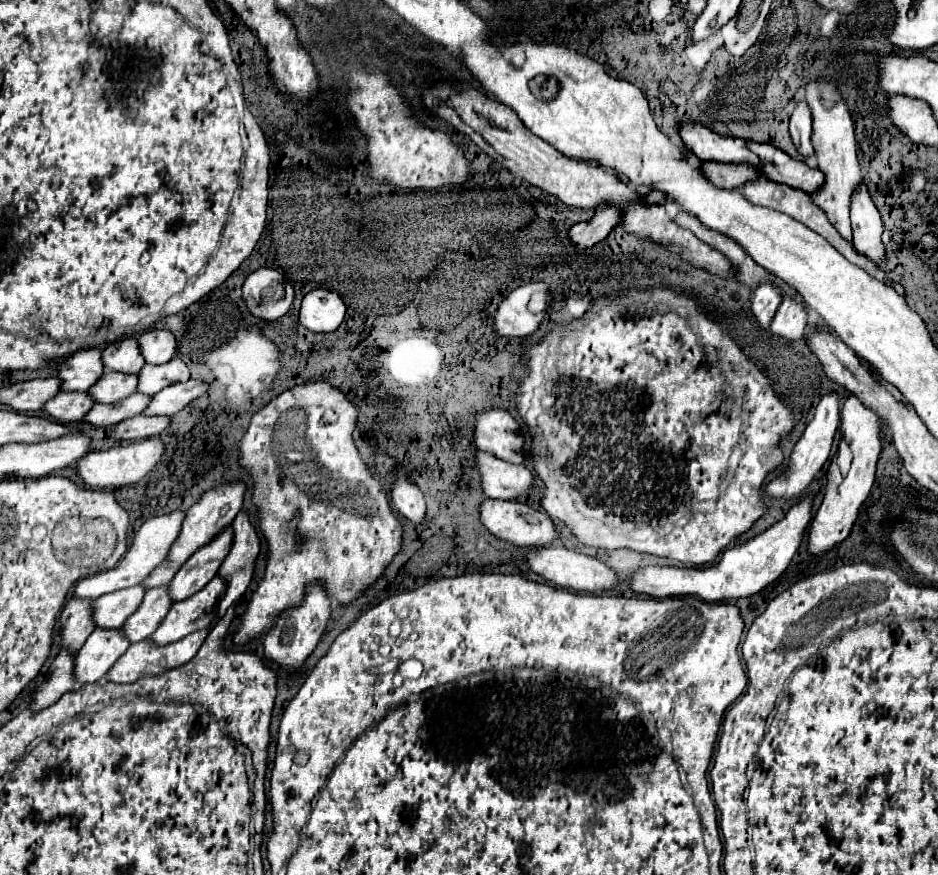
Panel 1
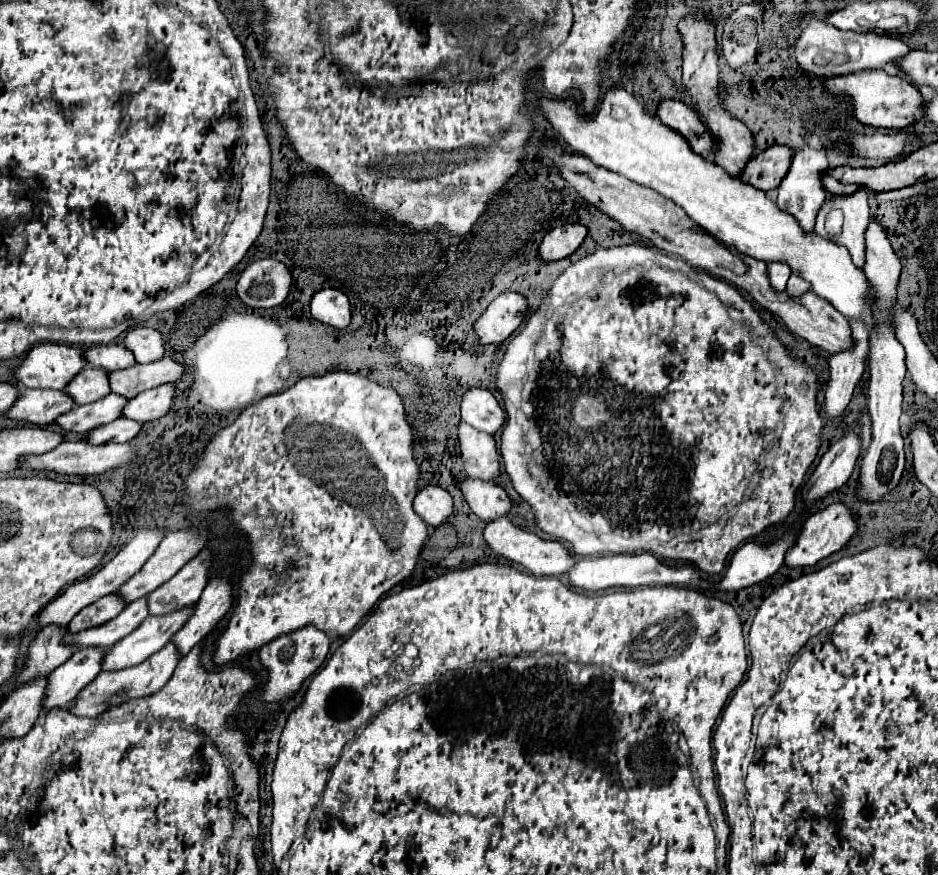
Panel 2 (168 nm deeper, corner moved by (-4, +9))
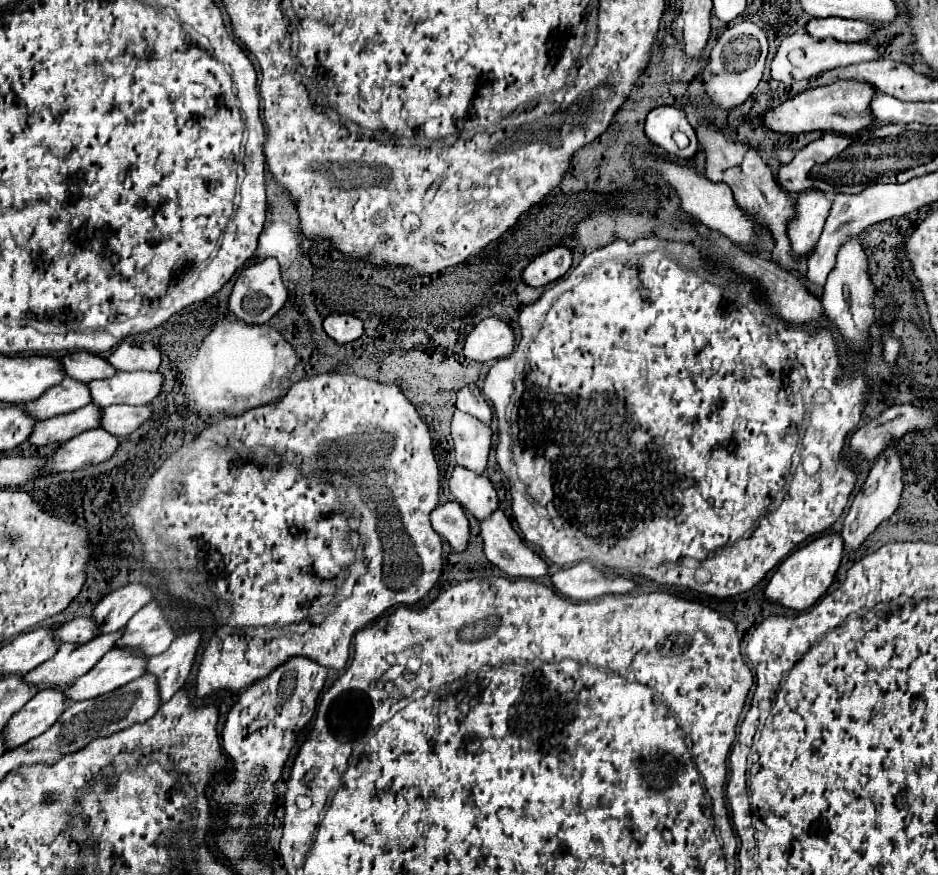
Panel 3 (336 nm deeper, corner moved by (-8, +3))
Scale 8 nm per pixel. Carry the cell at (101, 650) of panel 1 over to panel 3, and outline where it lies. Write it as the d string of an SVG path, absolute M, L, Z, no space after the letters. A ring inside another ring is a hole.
M47 688L43 692L37 692L19 712L11 716L11 720L1 730L1 738L5 740L7 750L19 748L31 738L43 734L55 724L65 708L67 698L61 688Z

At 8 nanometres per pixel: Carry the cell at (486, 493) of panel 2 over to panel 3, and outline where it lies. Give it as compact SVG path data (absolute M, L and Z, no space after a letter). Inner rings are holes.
M455 466L449 490L457 498L457 502L467 508L477 520L485 520L497 508L497 492L493 490L489 478L475 476L467 468Z

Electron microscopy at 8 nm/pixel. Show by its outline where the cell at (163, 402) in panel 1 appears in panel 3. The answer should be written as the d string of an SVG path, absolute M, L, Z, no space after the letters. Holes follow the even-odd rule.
M109 406L101 408L99 426L109 434L125 438L137 430L151 416L149 406Z

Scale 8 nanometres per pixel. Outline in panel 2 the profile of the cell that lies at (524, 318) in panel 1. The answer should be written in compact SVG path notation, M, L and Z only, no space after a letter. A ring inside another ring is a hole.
M521 292L499 294L475 322L481 344L503 344L521 326L527 310L527 298Z

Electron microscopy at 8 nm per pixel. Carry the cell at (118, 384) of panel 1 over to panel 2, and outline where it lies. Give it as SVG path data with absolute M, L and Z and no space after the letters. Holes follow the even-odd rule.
M93 366L83 368L65 388L65 392L77 402L77 404L91 404L105 394L111 394L109 382L105 382L107 370L93 370Z

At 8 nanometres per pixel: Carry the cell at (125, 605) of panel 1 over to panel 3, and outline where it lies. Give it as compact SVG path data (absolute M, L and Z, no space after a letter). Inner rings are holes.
M73 618L71 622L63 622L61 626L57 626L57 644L85 644L95 636L95 630L97 624L93 618Z

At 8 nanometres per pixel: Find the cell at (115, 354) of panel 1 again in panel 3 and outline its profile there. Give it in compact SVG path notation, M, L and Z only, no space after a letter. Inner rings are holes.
M71 352L59 360L65 376L79 380L83 384L87 384L89 380L113 376L117 372L105 358L91 352Z

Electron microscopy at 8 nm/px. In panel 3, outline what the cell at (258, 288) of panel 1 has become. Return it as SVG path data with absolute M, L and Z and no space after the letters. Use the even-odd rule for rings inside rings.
M267 258L263 262L243 268L243 272L239 274L237 282L233 284L233 292L229 296L229 310L247 324L265 324L283 308L285 300L287 300L287 288L281 280L279 264L275 258Z

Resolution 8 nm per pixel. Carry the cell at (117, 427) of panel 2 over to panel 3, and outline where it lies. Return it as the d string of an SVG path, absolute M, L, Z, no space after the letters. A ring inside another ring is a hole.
M103 428L87 430L65 444L61 444L51 456L47 456L47 464L39 474L81 470L93 464L99 464L115 454L119 446L119 438L111 436Z

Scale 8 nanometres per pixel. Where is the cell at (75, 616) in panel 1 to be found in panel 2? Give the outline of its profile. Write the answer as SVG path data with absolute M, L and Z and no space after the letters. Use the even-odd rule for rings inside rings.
M45 626L37 640L29 646L25 670L19 676L19 684L33 680L35 676L45 676L53 672L57 666L67 662L73 654L73 646L65 646L67 626Z

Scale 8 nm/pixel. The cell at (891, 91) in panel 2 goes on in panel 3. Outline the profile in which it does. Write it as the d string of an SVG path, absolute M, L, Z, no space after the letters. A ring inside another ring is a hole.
M839 80L835 84L821 86L815 90L807 90L807 92L797 94L795 98L785 100L781 106L763 114L761 124L771 132L789 134L789 136L805 134L805 132L813 132L813 130L857 134L863 128L867 128L873 120L873 116L869 112L869 102L871 102L873 94L875 94L875 90L865 82Z

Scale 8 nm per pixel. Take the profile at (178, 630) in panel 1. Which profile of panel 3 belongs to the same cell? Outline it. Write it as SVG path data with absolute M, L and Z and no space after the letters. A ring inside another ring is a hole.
M113 648L99 660L99 664L65 688L65 696L69 696L69 704L103 696L143 676L145 666L147 660L143 656L135 656L129 648Z

